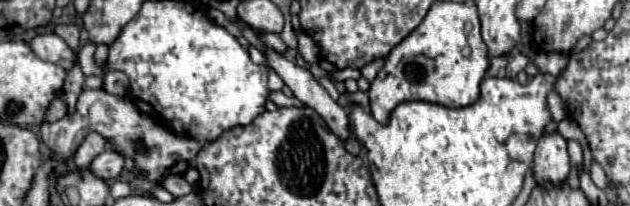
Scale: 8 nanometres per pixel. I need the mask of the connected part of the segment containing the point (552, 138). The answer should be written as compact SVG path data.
M560 133L540 137L534 153L532 173L540 187L544 187L544 183L554 183L558 187L566 181L570 173L570 159L566 151L566 139Z

